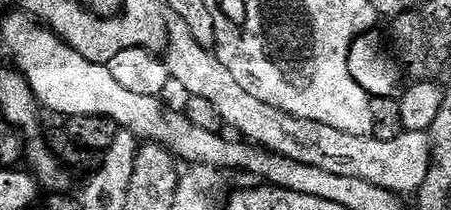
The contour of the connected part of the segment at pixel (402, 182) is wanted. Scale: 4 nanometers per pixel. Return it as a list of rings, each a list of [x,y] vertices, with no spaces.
[[[176,18],[169,20],[169,44],[165,47],[163,61],[169,68],[172,83],[195,98],[203,98],[215,106],[222,125],[234,128],[238,137],[272,154],[294,160],[300,164],[325,170],[339,178],[357,178],[376,188],[398,194],[415,194],[427,178],[429,164],[433,161],[429,134],[402,131],[391,141],[379,141],[373,136],[352,136],[319,122],[300,120],[280,112],[278,108],[259,102],[235,82],[231,70],[217,57],[212,47],[201,44],[187,27],[187,22]]]

